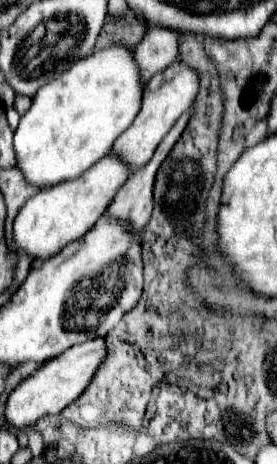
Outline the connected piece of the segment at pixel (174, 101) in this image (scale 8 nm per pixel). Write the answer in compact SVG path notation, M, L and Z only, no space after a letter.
M175 62L169 68L165 68L163 72L155 74L145 84L141 110L139 110L135 122L115 140L111 152L115 152L115 156L123 156L123 160L127 160L127 164L131 164L131 170L147 164L149 158L153 156L157 144L165 138L165 134L171 130L171 126L177 122L177 118L191 106L197 90L199 90L199 78L197 78L195 70L191 70L187 64Z

